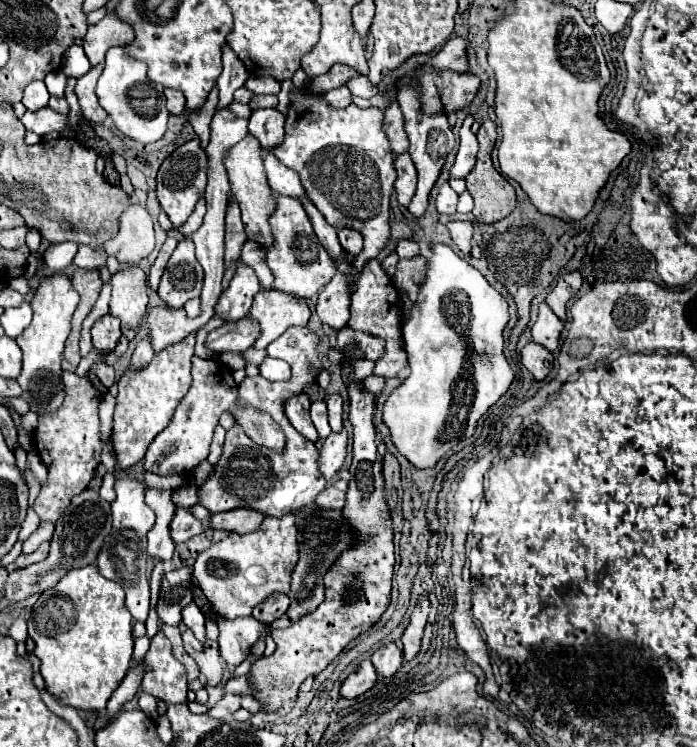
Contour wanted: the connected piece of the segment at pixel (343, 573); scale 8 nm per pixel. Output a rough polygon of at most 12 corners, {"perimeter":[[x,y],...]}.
{"perimeter":[[348,384],[354,458],[344,518],[358,542],[326,598],[272,630],[250,670],[266,712],[298,696],[390,604],[394,544],[372,426]]}

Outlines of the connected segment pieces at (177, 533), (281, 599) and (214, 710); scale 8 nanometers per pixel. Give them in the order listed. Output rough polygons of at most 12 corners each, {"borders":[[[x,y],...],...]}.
{"borders":[[[188,508],[176,510],[172,540],[182,544],[204,532],[204,524]],[[274,594],[258,604],[258,622],[278,620],[290,606],[286,594]],[[226,694],[208,716],[226,718],[240,708],[238,694]]]}

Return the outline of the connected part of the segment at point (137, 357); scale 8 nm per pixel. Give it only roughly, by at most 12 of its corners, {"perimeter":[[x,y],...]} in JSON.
{"perimeter":[[142,338],[132,356],[132,370],[142,366],[152,358],[150,340]]}

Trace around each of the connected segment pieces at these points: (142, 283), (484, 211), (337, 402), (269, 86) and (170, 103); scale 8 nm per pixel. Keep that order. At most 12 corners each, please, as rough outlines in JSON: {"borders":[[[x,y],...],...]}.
{"borders":[[[134,265],[111,277],[110,314],[134,340],[146,314],[148,284]],[[496,124],[478,130],[480,152],[466,176],[472,214],[494,224],[516,204],[514,188],[492,164]],[[330,394],[328,422],[332,430],[342,428],[342,396]],[[251,76],[245,86],[254,94],[277,95],[280,83],[270,76]],[[164,90],[170,114],[184,112],[186,98],[182,92]]]}

